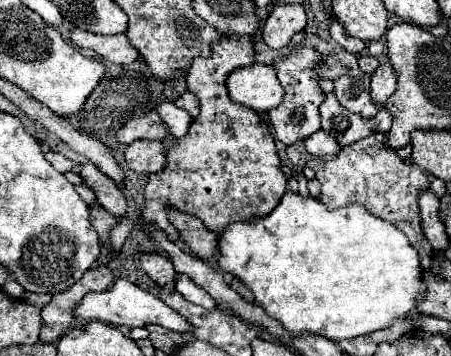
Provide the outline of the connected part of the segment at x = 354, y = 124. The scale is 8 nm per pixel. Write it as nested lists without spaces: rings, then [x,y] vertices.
[[[328,93],[324,103],[320,105],[320,119],[322,119],[322,129],[328,135],[336,137],[340,145],[350,145],[376,131],[386,133],[386,129],[392,127],[392,117],[386,107],[382,107],[376,117],[364,119],[364,117],[350,113],[348,109],[344,109],[336,101],[334,93]]]

